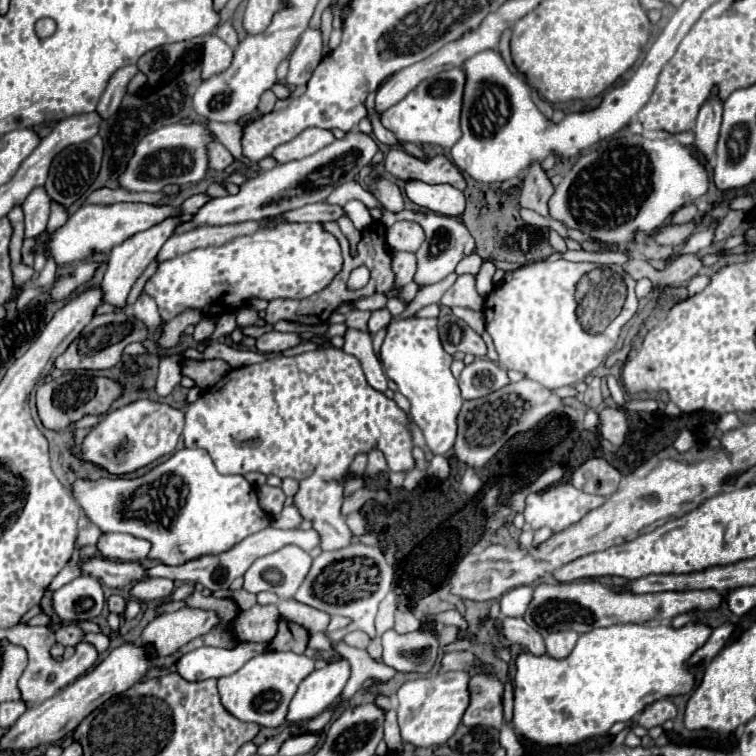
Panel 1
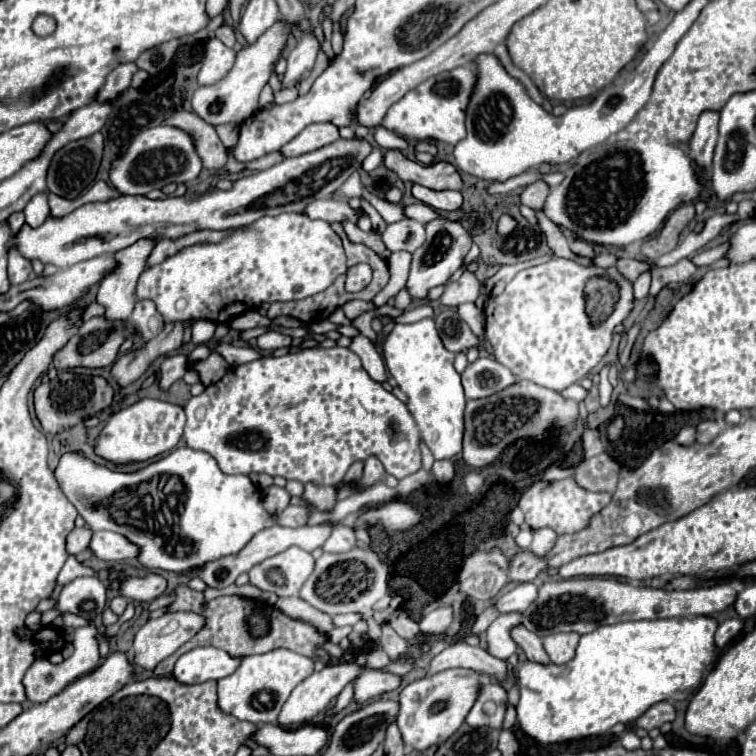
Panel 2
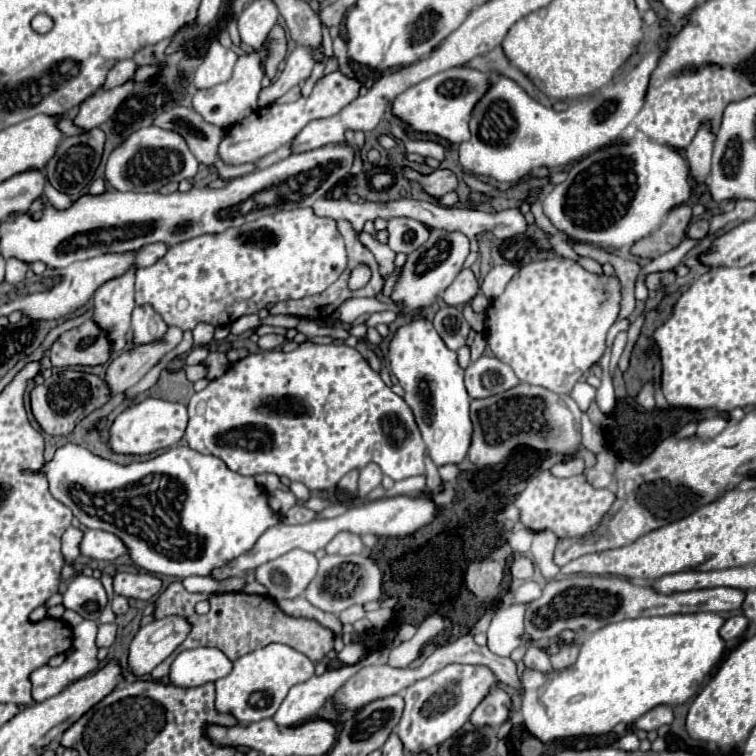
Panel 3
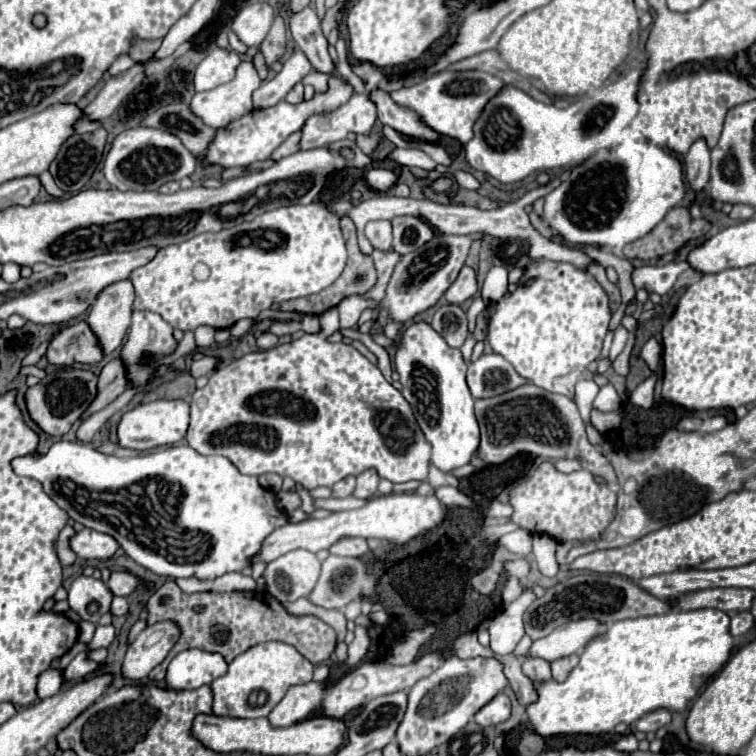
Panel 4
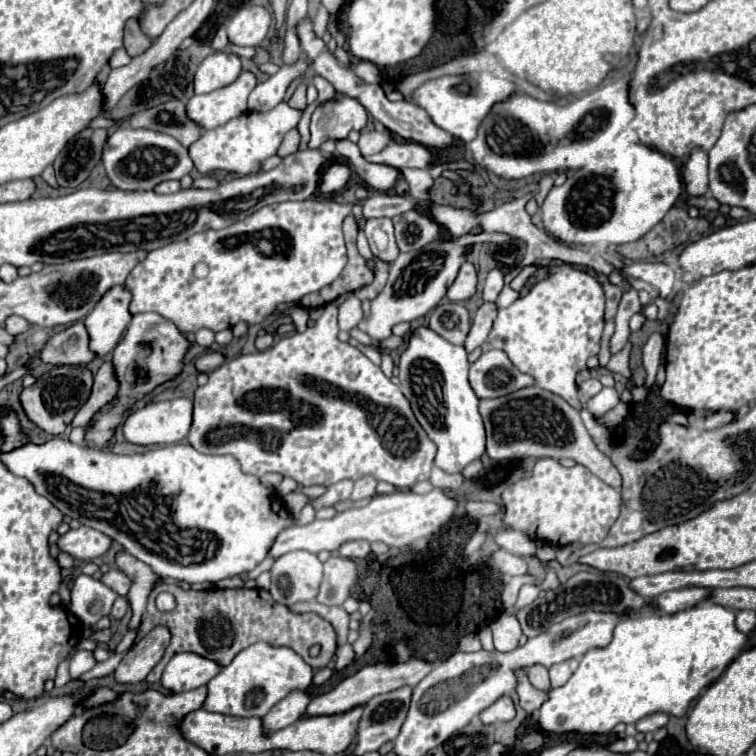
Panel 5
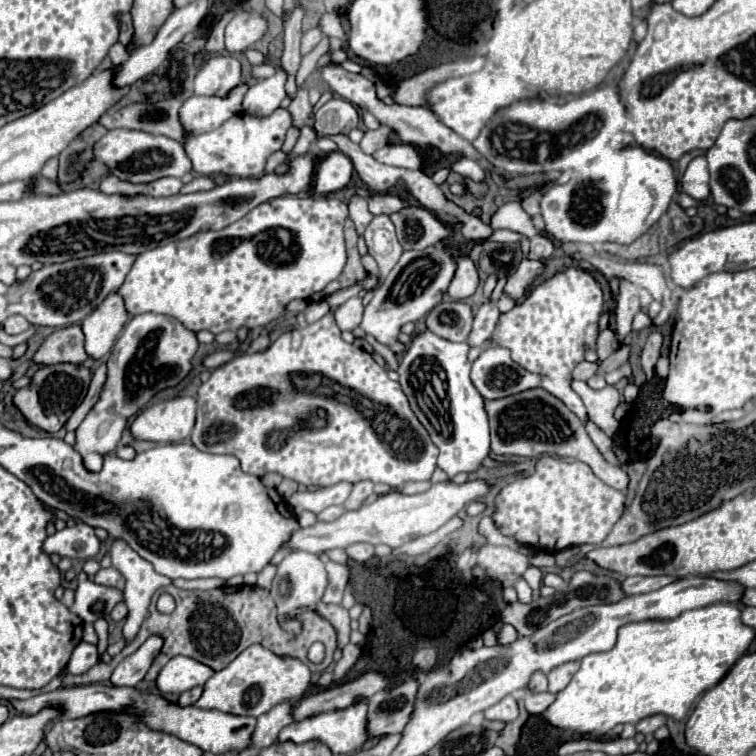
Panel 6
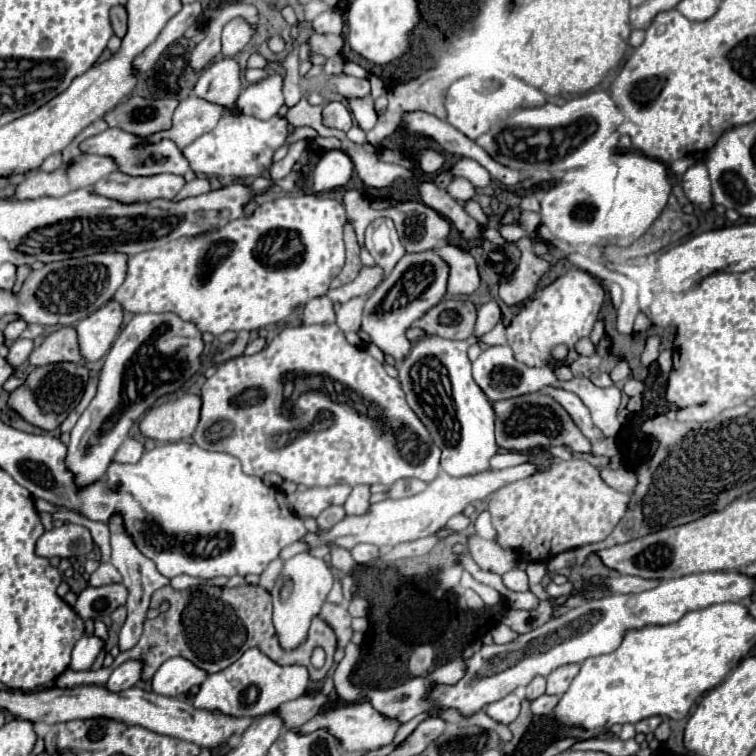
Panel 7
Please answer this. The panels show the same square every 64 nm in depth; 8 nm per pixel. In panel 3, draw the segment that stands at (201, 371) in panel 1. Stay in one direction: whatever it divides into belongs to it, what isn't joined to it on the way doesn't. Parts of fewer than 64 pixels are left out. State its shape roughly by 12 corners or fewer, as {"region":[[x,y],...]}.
{"region":[[210,352],[202,364],[208,380],[220,378],[228,370],[224,352]]}

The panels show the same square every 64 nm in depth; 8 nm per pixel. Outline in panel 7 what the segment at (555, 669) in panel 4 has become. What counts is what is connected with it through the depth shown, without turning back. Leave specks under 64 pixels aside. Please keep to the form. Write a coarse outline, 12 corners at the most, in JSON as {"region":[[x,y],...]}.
{"region":[[564,664],[546,676],[546,692],[564,694],[580,664]]}

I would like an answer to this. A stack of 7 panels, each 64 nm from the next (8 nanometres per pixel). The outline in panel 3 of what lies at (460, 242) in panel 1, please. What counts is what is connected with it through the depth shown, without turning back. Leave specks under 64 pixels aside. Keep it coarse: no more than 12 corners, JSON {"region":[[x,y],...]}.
{"region":[[430,228],[392,300],[402,314],[430,306],[470,252],[462,232]]}

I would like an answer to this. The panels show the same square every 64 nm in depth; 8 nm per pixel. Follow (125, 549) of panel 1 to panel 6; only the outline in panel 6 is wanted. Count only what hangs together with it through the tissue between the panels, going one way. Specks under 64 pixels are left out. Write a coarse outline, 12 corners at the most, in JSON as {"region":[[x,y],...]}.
{"region":[[76,524],[48,536],[46,554],[88,560],[100,552],[94,528]]}

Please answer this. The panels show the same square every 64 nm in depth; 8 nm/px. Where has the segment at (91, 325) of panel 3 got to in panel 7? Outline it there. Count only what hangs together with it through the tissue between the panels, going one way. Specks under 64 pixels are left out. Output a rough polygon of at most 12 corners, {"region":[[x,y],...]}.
{"region":[[60,328],[34,348],[28,362],[82,362],[78,334]]}

